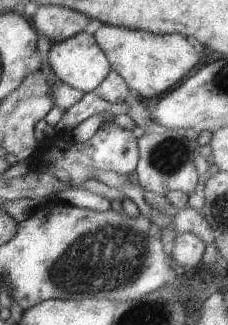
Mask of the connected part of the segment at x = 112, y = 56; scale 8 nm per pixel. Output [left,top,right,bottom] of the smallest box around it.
[95,23,199,102]

